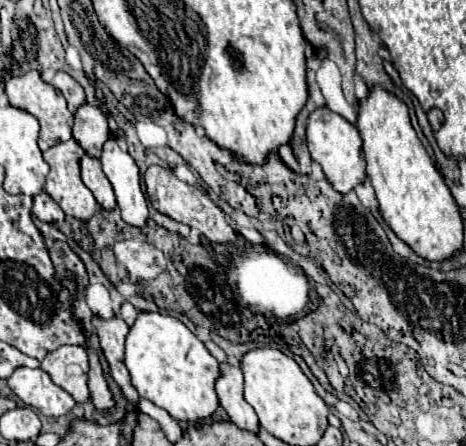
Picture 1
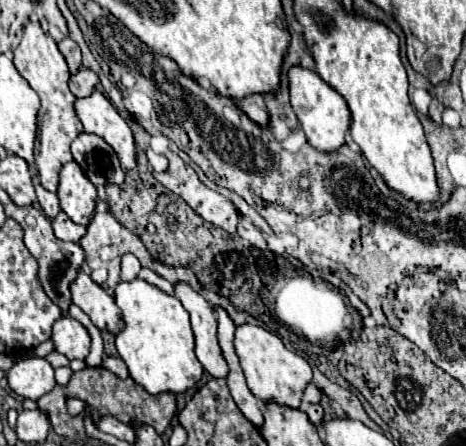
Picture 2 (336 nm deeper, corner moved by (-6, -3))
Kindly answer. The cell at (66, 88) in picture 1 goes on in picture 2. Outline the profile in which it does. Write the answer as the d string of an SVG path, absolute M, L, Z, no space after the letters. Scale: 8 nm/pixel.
M67 37L67 39L63 39L59 43L59 51L63 53L63 57L65 57L67 65L69 65L69 73L75 75L75 71L79 71L79 67L81 67L81 51L79 51L77 43Z

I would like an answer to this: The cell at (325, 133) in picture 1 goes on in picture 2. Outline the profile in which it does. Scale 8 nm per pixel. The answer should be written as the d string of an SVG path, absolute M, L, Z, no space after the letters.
M291 67L289 71L289 93L291 93L291 107L301 123L301 129L307 135L309 145L313 145L317 151L337 151L345 145L345 135L351 127L351 111L345 103L345 99L329 87L315 71L303 69L303 67Z

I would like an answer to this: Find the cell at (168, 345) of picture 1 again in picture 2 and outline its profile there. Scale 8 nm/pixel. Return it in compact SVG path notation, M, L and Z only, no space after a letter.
M135 279L131 283L121 281L117 285L115 303L125 319L125 329L117 335L115 343L129 375L151 395L181 395L193 389L203 377L203 365L195 357L195 335L181 301L141 279Z

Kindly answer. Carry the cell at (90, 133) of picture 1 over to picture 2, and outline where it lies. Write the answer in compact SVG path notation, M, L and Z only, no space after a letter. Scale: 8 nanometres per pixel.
M83 67L69 81L71 93L75 97L87 97L87 95L91 95L91 91L95 91L97 85L99 85L99 77L91 69L83 69Z

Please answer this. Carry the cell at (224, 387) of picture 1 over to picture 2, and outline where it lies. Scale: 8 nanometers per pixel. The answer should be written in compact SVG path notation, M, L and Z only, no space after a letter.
M185 283L175 285L175 297L191 315L197 359L211 377L227 377L229 367L219 351L219 341L215 339L215 309Z

